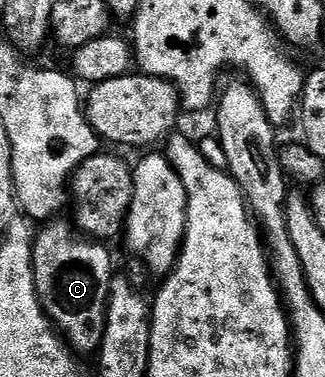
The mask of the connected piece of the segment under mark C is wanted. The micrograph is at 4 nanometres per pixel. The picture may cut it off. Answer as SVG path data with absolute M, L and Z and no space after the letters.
M50 219L41 233L33 236L33 277L35 290L45 315L53 322L53 327L63 337L74 353L96 353L104 334L105 312L108 310L109 288L115 275L113 256L105 249L104 243L86 238L68 219Z

